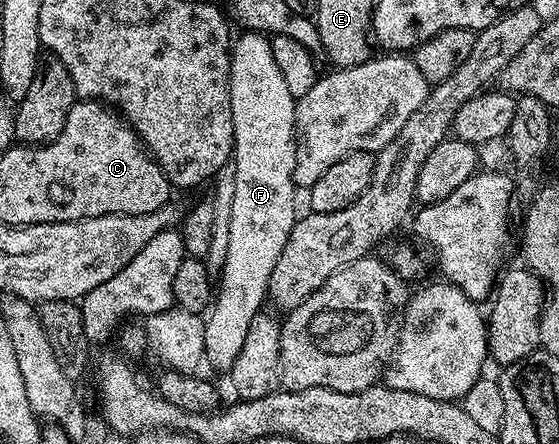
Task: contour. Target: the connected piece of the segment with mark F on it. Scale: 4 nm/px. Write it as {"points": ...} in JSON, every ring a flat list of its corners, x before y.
{"points":[[247,30,242,34,244,36,240,40,238,37,231,45,231,113,235,135,233,153,235,181,233,206,229,209,229,250,223,271,217,278,217,291,206,313,204,326,203,359,223,374,230,373,237,354,241,354,245,334,249,334,249,326,253,326,253,318,264,307,263,300,268,299,267,287,270,275,281,257,297,219,295,212,297,185,293,178,297,97,289,94,289,90,285,87,285,78,282,77,281,70,277,70,270,39,263,32]]}

